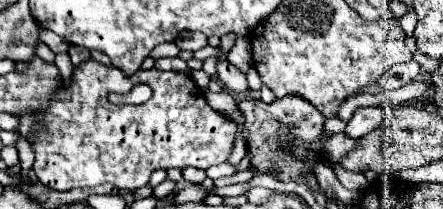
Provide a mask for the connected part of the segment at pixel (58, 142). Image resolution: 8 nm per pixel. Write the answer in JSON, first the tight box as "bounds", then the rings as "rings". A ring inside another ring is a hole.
{"bounds":[32,59,236,191],"rings":[[[92,59],[84,61],[74,71],[70,91],[58,91],[50,107],[40,113],[40,121],[48,125],[48,131],[46,135],[34,131],[34,145],[32,145],[32,151],[36,155],[34,173],[40,179],[40,183],[56,191],[94,187],[102,183],[112,183],[118,189],[134,191],[138,187],[144,187],[156,169],[173,167],[184,169],[188,166],[208,169],[212,165],[224,163],[232,155],[236,141],[236,123],[208,105],[204,93],[196,87],[196,83],[188,73],[150,69],[150,71],[137,71],[132,76],[126,77],[124,73],[120,73],[120,69],[112,65],[100,65]],[[138,83],[146,83],[152,87],[152,97],[146,103],[114,105],[108,101],[106,95],[110,92],[126,94]]]}

